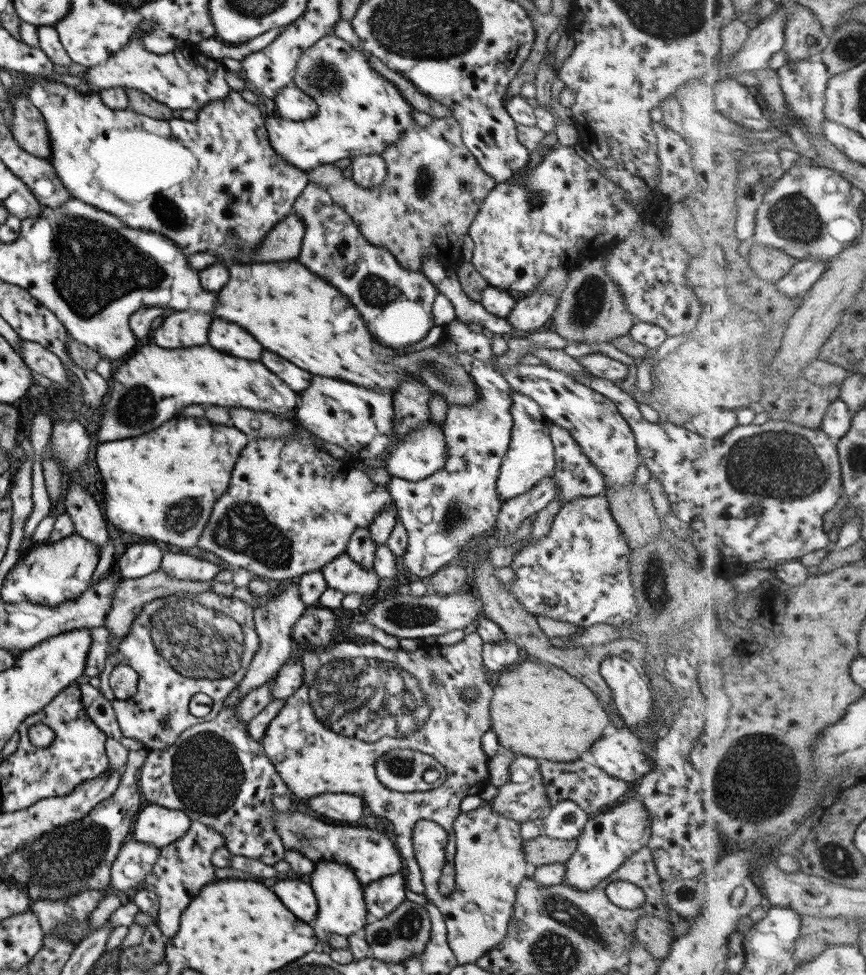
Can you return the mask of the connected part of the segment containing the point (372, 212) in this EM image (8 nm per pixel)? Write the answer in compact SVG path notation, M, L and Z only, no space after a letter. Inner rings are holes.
M451 114L447 117L441 118L433 118L433 121L429 123L429 125L425 125L424 127L419 126L418 124L413 123L413 127L409 127L399 135L399 140L393 141L393 143L387 145L385 150L380 154L384 159L388 160L387 167L387 175L385 175L385 179L381 181L381 183L377 184L376 187L363 188L359 185L356 185L350 178L346 178L341 174L341 170L339 170L334 164L321 164L319 166L315 166L315 168L309 168L309 170L305 170L305 174L307 175L308 182L313 182L319 187L325 189L331 199L333 199L347 214L349 214L349 218L353 220L353 224L357 226L358 232L361 236L364 237L364 240L368 242L368 244L376 245L377 247L385 248L388 252L393 254L393 257L397 260L398 266L403 268L404 270L409 270L410 272L421 272L422 273L422 264L428 258L432 257L444 270L456 273L460 266L462 265L462 238L463 236L468 236L468 228L469 224L471 224L471 220L483 199L487 196L487 193L495 187L496 183L493 177L489 176L486 172L481 170L481 167L477 164L475 158L473 158L473 154L463 146L463 142L461 142L461 126L457 124L457 120L453 118ZM460 186L464 186L465 189L461 190Z

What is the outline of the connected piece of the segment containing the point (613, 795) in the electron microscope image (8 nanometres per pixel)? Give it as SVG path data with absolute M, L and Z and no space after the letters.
M541 759L538 761L537 768L539 768L545 795L549 799L549 807L555 806L559 800L571 800L583 812L595 812L595 810L613 806L621 798L621 794L625 792L626 788L624 781L605 775L598 766L587 764L579 759L571 762Z

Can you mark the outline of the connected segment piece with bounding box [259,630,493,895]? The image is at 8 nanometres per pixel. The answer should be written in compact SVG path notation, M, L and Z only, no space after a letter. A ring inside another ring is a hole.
M472 630L453 646L447 645L447 658L435 654L433 660L427 652L415 649L405 652L399 648L388 648L377 643L354 643L351 641L333 642L328 649L317 652L304 650L301 653L301 686L284 698L280 712L272 718L259 742L262 752L274 766L283 785L291 792L293 799L309 798L327 792L347 792L357 794L363 800L363 806L370 809L370 814L378 820L388 823L395 834L395 847L398 849L402 865L407 869L404 875L406 888L415 894L423 894L421 871L414 858L411 844L411 828L417 820L429 820L438 824L447 834L444 850L444 866L438 878L439 895L447 895L455 888L454 853L455 836L453 836L453 819L459 813L461 799L469 795L478 795L488 785L487 758L480 748L480 739L489 731L487 706L491 699L491 686L485 677L485 667L481 658L481 637ZM337 656L339 658L379 658L397 664L401 670L407 670L417 680L419 690L425 696L425 704L429 706L429 716L418 730L407 734L404 738L383 736L376 742L362 742L355 738L347 738L327 730L315 718L309 704L308 690L315 678L319 666L328 663ZM465 688L475 688L475 699L463 699ZM392 750L415 750L431 756L438 764L443 765L446 772L444 783L434 790L426 792L399 793L384 788L375 777L375 760Z

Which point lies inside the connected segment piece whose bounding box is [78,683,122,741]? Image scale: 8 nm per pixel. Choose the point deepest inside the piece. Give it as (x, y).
(99, 711)

